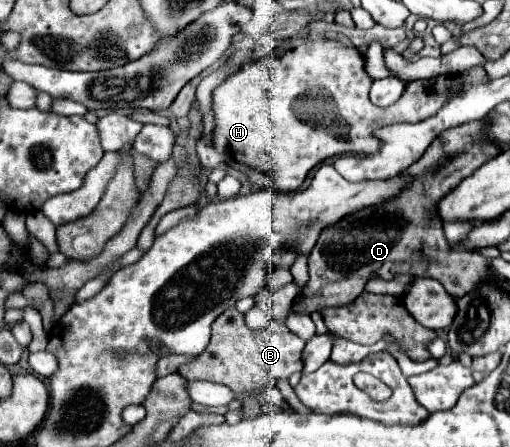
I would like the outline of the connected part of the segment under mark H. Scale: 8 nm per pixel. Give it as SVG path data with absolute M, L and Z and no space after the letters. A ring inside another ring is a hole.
M333 41L305 43L281 57L263 57L233 73L213 91L213 147L217 149L217 153L223 153L225 157L229 155L237 163L245 163L271 175L277 191L295 193L315 165L341 153L377 153L377 149L381 149L381 141L377 141L373 133L381 129L381 125L423 121L437 113L467 85L489 83L489 75L481 65L477 65L457 75L441 75L441 89L429 87L427 81L411 81L399 101L389 107L377 107L369 101L371 83L373 81L365 71L363 55L355 47L343 47Z

